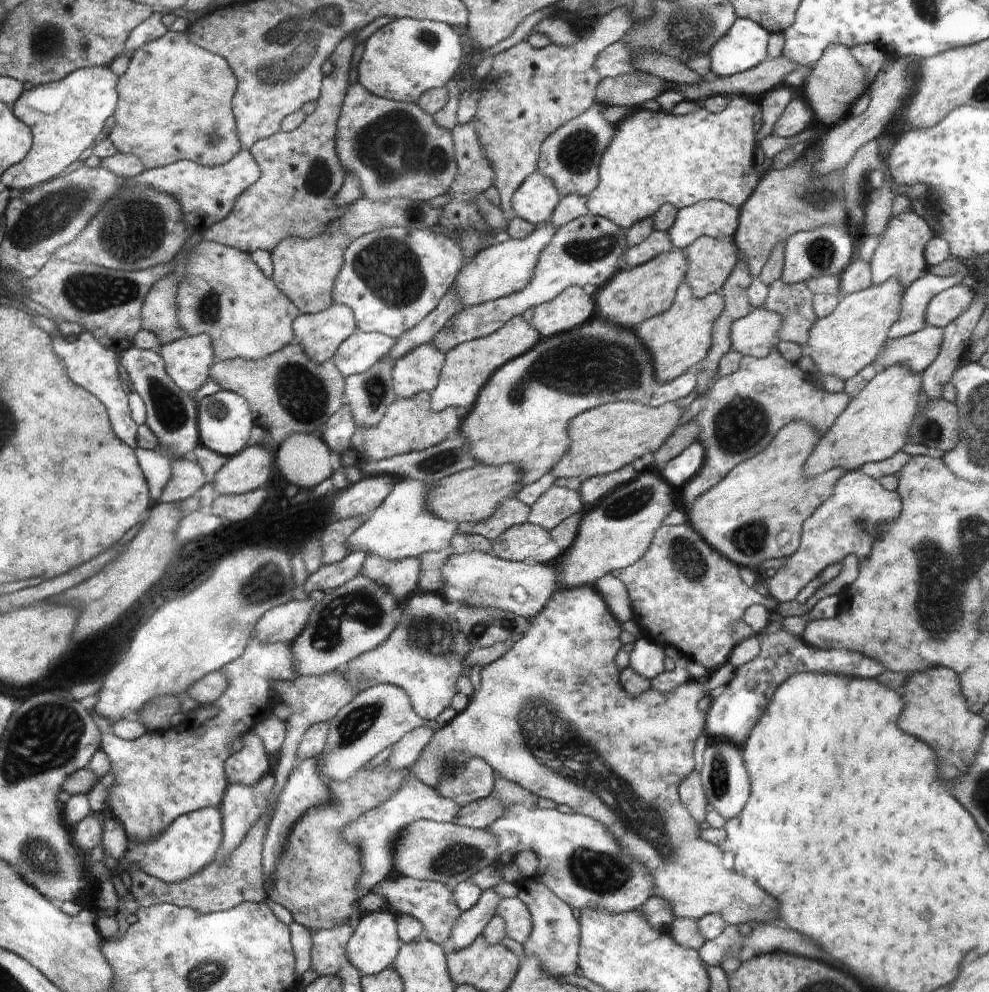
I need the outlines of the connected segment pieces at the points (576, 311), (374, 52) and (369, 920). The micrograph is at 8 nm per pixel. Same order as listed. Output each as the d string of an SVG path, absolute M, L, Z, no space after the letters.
M568 287L550 302L534 308L531 323L544 335L544 338L562 334L588 322L594 314L594 302L582 287Z
M398 17L366 39L359 61L358 80L377 97L414 103L431 89L442 88L456 76L462 63L462 37L445 22Z
M376 911L361 915L354 934L347 942L347 957L363 975L375 975L392 966L403 942L398 936L398 918L389 911Z

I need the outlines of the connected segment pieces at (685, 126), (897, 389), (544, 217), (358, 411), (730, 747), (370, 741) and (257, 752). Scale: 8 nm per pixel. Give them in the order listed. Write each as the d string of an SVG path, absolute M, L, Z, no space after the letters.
M734 95L731 97L726 110L719 113L712 113L709 109L702 106L696 107L692 112L685 115L673 115L671 112L667 113L662 110L653 113L649 109L644 109L626 116L624 120L621 120L614 126L614 134L608 146L603 150L599 162L599 184L595 190L587 196L587 214L613 220L617 225L628 230L635 222L645 219L646 217L652 217L664 203L673 204L677 210L680 210L682 207L687 207L703 200L718 199L740 209L750 198L750 194L755 192L754 188L759 186L758 180L760 180L761 175L761 173L756 170L756 164L754 164L754 150L756 150L757 143L754 142L756 132L754 132L754 122L752 122L754 110L756 110L756 106L754 106L748 98L742 98L742 95Z
M906 363L891 364L884 370L878 370L869 384L851 400L846 411L824 432L806 462L805 475L815 477L836 467L842 467L846 471L855 471L860 469L863 464L890 458L902 450L909 442L912 442L911 426L920 410L918 398L920 398L922 390L921 373L913 371Z
M536 170L515 192L512 212L530 224L543 225L549 222L562 196L552 179Z
M383 357L367 371L347 378L347 397L346 404L350 405L355 421L358 426L374 427L388 411L392 403L398 399L393 384L394 361L390 357Z
M710 738L703 754L703 766L699 773L708 806L712 806L714 811L727 821L738 816L750 796L748 794L750 774L744 762L743 747L728 739Z
M384 683L360 691L346 706L341 707L330 722L323 752L315 758L320 778L327 778L326 786L332 781L350 778L376 754L422 724L412 708L408 693L401 686Z
M254 728L248 731L243 739L244 748L227 760L227 775L232 783L253 785L270 771L270 756L266 752L263 740L257 738Z

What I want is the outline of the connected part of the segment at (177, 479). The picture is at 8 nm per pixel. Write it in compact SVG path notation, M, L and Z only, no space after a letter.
M190 458L176 460L174 472L175 475L163 494L164 503L179 503L190 499L209 482L203 466Z

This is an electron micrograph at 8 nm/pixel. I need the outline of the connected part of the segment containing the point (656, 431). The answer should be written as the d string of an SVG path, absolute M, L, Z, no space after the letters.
M612 401L612 404L603 404L603 405L600 405L599 407L594 407L591 410L583 412L582 415L575 416L571 420L571 422L568 423L567 431L568 431L569 436L571 437L571 448L570 448L570 451L568 451L567 454L563 456L562 460L558 464L556 464L556 466L553 468L552 474L555 476L555 478L558 478L558 477L587 478L587 477L593 477L593 476L607 475L608 473L611 473L611 472L614 472L614 471L619 471L622 467L628 466L628 462L632 462L632 460L636 460L636 458L640 458L640 456L644 456L644 454L648 454L648 452L656 452L656 450L658 450L658 448L660 448L660 446L662 446L662 444L664 444L664 440L666 440L666 438L668 438L668 436L670 436L670 432L674 432L674 428L676 428L676 426L678 426L678 422L681 422L680 418L682 418L682 412L685 412L685 411L686 411L686 408L685 408L685 410L682 410L682 407L678 406L678 402L666 403L666 404L663 404L662 406L659 406L659 407L651 407L649 404L642 404L638 401Z

